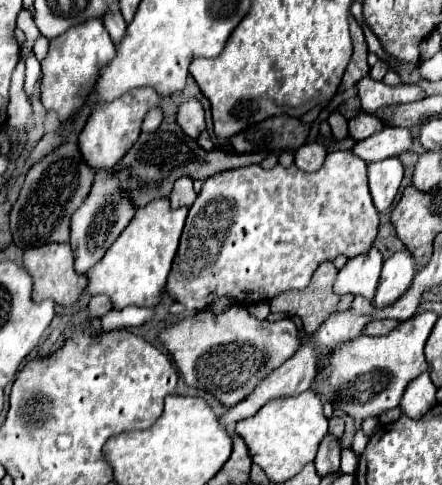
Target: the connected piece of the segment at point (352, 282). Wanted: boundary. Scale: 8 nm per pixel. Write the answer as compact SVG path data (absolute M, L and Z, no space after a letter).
M371 247L363 255L347 259L343 269L339 269L337 273L333 291L337 295L351 293L351 295L363 295L367 299L373 299L381 275L381 265L383 265L381 253L375 247Z

